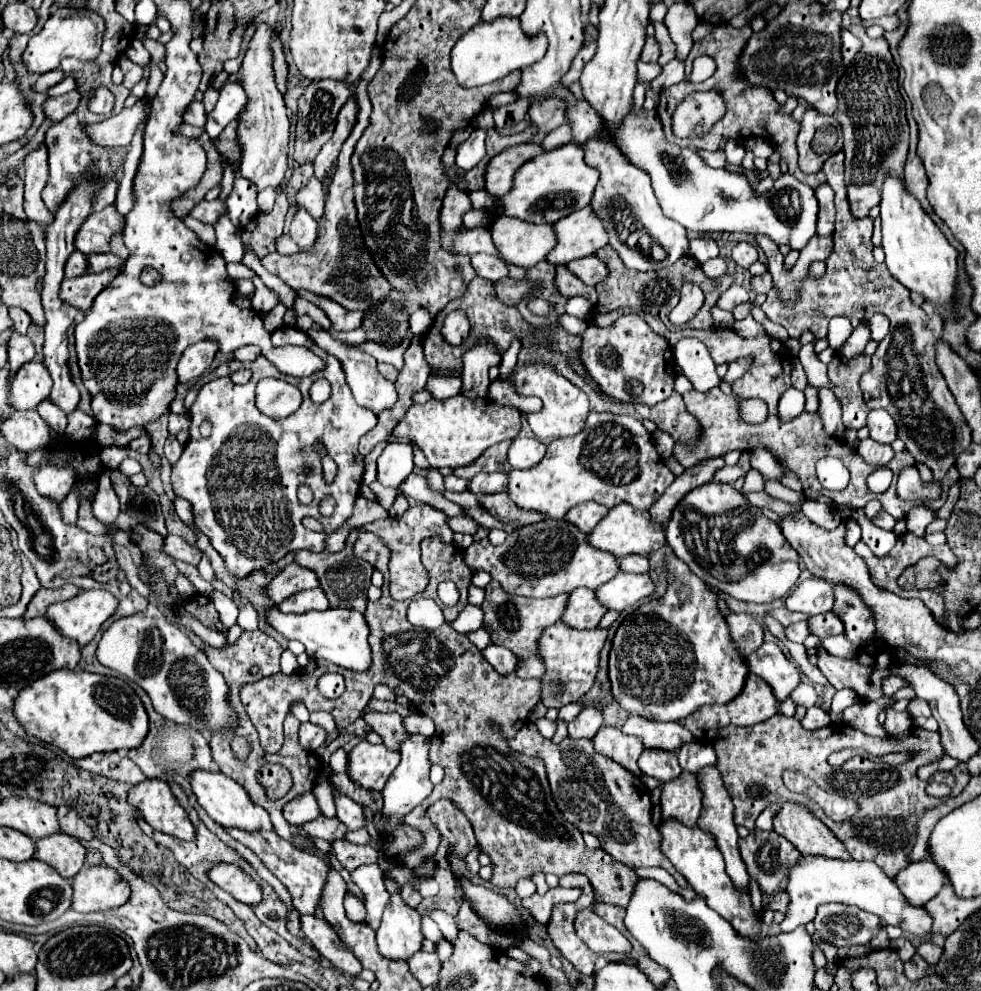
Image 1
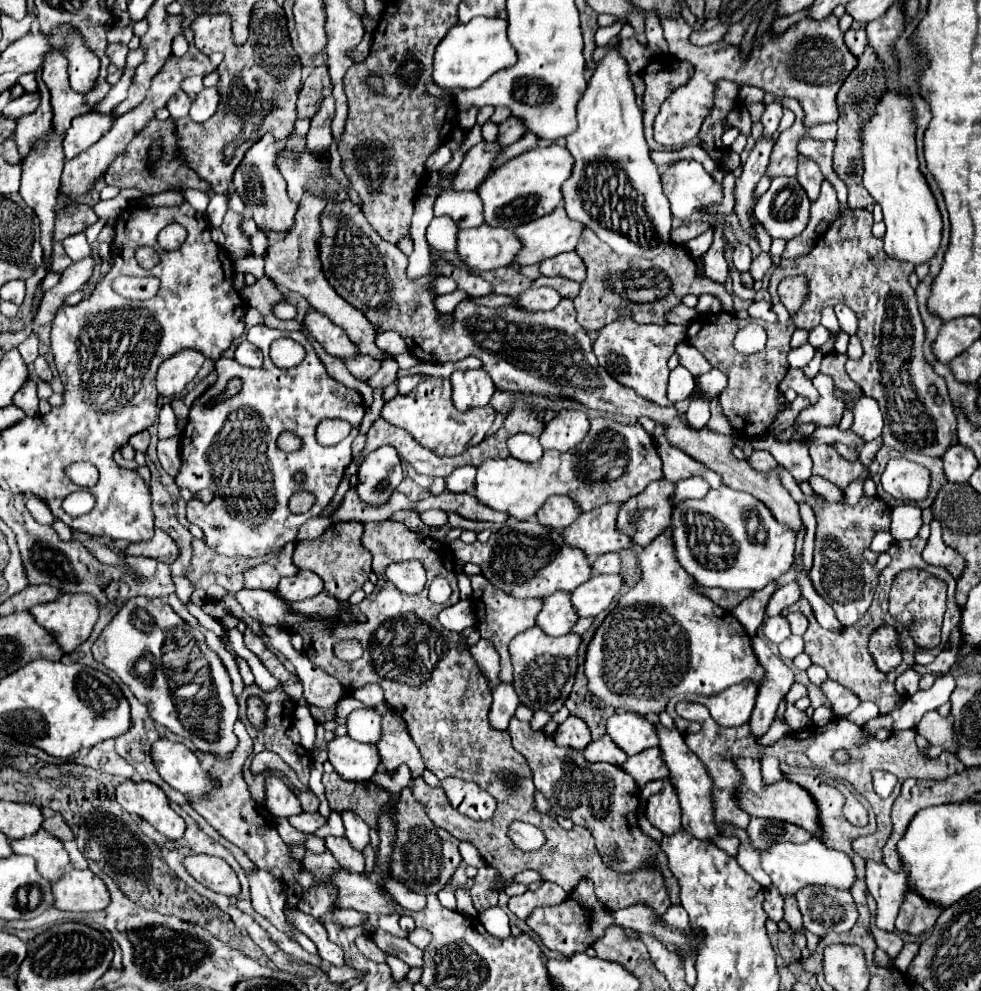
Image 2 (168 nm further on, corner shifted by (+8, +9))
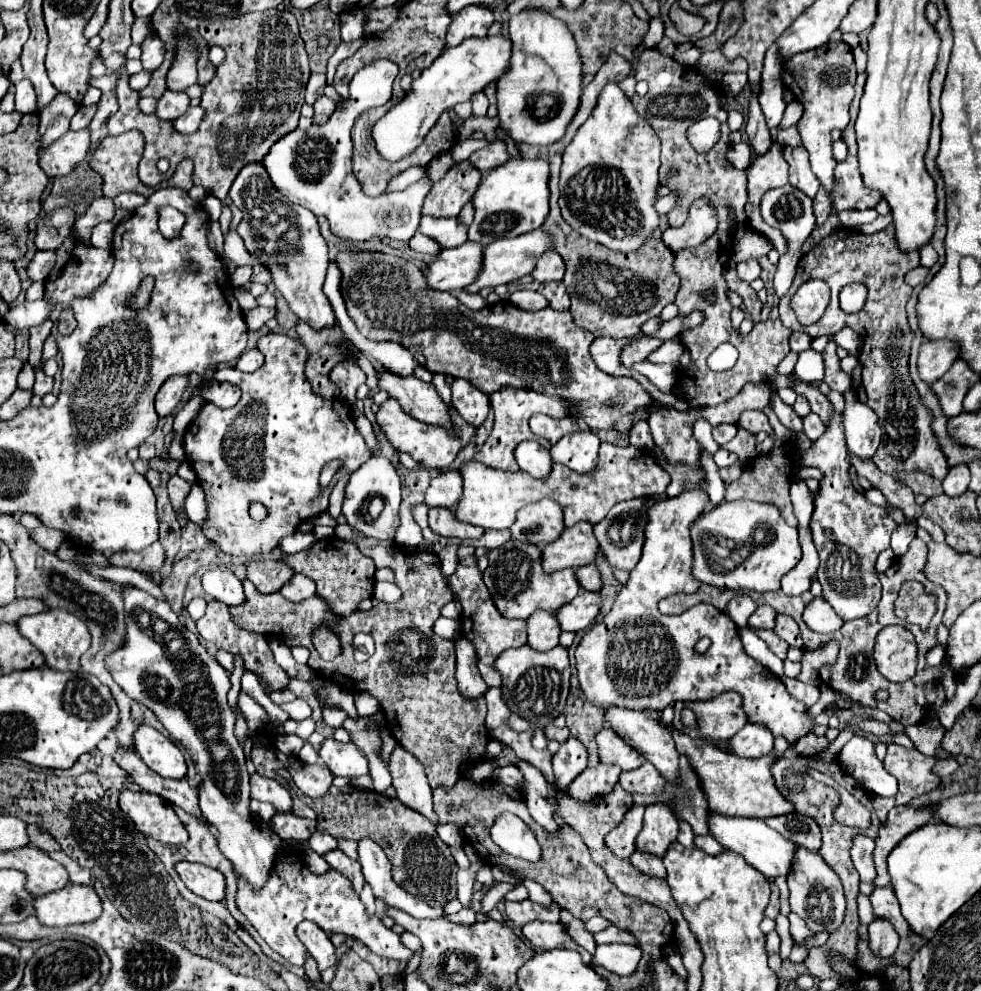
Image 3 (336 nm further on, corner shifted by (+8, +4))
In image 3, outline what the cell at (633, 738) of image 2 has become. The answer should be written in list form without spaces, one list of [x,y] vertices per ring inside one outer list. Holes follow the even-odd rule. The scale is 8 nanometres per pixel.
[[[608,725],[596,735],[596,743],[598,743],[600,763],[618,765],[622,771],[638,769],[640,765],[646,763],[646,759],[640,753],[636,753],[632,747],[624,745],[624,741]]]

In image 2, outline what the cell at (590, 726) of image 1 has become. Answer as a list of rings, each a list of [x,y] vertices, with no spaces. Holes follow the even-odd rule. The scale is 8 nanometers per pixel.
[[[568,716],[554,732],[554,740],[558,746],[572,746],[578,750],[584,750],[590,742],[590,728],[588,724],[578,716]]]

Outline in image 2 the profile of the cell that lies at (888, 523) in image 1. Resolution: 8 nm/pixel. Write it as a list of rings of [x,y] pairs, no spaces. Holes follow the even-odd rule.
[[[822,496],[806,498],[806,502],[814,508],[818,520],[814,566],[810,570],[812,584],[816,592],[824,598],[824,602],[832,606],[840,624],[852,626],[870,608],[872,594],[878,582],[878,570],[862,558],[862,552],[870,546],[874,532],[888,530],[890,506],[886,506],[878,496],[860,498],[856,506],[848,506],[844,502],[832,504],[826,502]]]

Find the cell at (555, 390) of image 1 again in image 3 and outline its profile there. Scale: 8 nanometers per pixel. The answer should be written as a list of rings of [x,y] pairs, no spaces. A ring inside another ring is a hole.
[[[578,431],[562,437],[552,449],[552,459],[556,463],[568,465],[576,473],[590,473],[598,465],[600,439],[592,431]]]

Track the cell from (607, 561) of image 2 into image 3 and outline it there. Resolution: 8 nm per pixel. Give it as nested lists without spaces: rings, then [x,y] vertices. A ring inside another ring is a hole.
[[[594,563],[576,569],[576,581],[580,581],[580,587],[584,587],[586,591],[598,591],[602,587],[600,573]]]

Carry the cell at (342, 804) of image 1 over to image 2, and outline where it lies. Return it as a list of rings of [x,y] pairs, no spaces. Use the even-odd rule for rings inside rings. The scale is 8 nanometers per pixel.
[[[342,812],[342,820],[346,826],[346,838],[352,842],[354,848],[362,850],[370,842],[368,824],[364,820],[360,820],[360,816],[356,816],[356,812]]]

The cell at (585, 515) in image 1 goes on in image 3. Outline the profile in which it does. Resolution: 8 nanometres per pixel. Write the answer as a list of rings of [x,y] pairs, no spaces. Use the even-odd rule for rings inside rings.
[[[552,499],[526,505],[516,513],[516,521],[510,525],[512,539],[528,541],[536,547],[544,547],[560,537],[564,531],[564,513]]]

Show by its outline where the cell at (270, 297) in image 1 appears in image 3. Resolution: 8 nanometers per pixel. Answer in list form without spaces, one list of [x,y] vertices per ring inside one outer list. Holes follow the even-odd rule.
[[[240,265],[240,267],[236,267],[236,271],[234,271],[234,275],[230,277],[230,281],[232,281],[232,285],[234,287],[240,287],[240,285],[250,285],[250,275],[252,275],[252,267],[250,265]]]

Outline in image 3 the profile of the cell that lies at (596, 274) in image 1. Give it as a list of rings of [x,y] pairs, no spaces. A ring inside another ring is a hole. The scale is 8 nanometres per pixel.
[[[548,251],[540,255],[540,261],[536,261],[534,267],[534,281],[536,283],[548,283],[548,281],[562,281],[564,277],[564,261],[560,259],[558,253]]]

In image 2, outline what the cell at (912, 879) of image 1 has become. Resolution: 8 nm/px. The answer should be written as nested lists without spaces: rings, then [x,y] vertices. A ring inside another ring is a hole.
[[[866,862],[866,886],[876,900],[876,926],[894,932],[894,920],[908,888],[908,872],[892,872],[886,864]]]

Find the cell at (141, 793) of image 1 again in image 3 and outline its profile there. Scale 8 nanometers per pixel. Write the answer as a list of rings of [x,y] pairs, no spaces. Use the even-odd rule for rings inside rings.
[[[122,791],[120,809],[132,819],[134,827],[160,843],[184,843],[188,833],[172,805],[160,795],[146,791]]]

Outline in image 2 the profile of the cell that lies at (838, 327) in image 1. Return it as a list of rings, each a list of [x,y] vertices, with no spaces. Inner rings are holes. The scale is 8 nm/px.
[[[828,306],[828,308],[824,308],[822,310],[822,322],[820,322],[822,326],[826,326],[828,330],[832,330],[832,332],[836,332],[840,326],[838,326],[838,320],[836,320],[836,312],[834,312],[834,308],[832,306]]]

